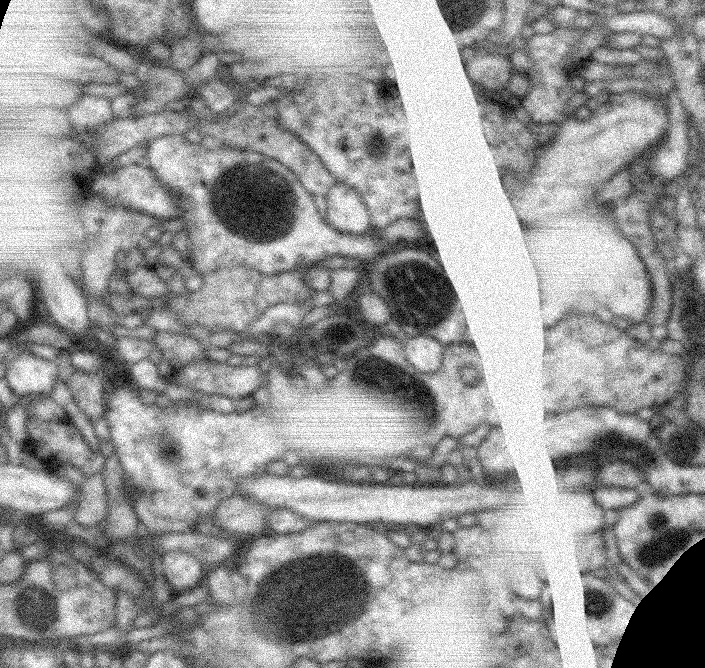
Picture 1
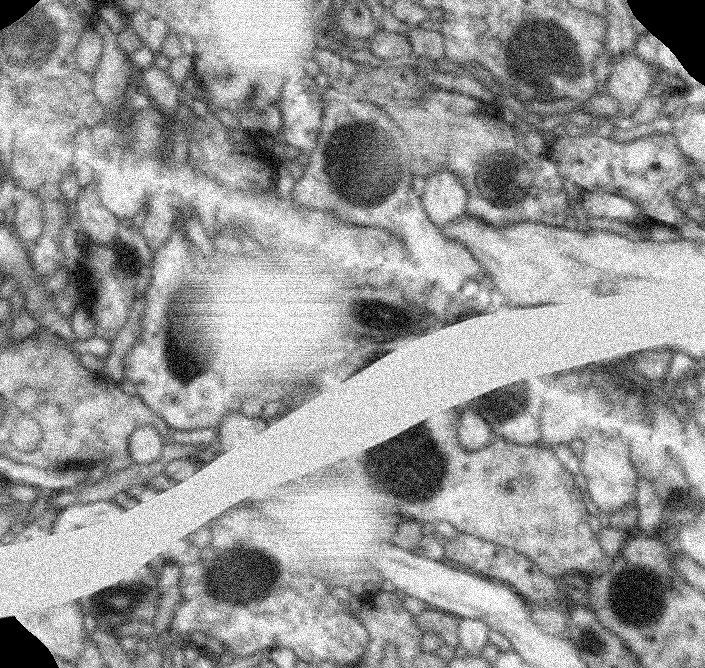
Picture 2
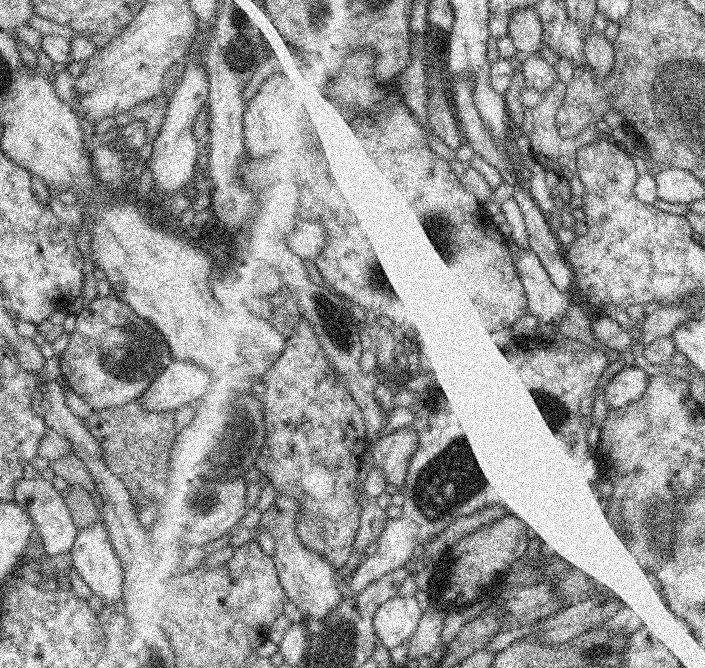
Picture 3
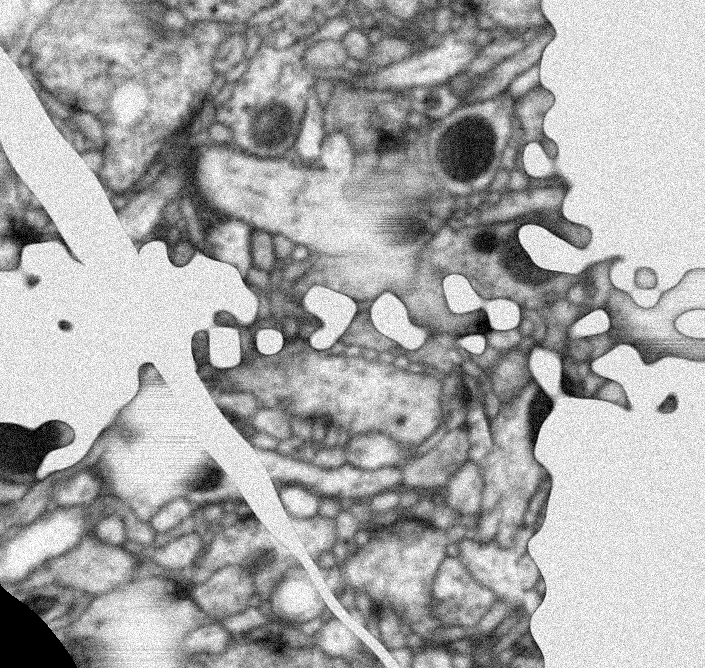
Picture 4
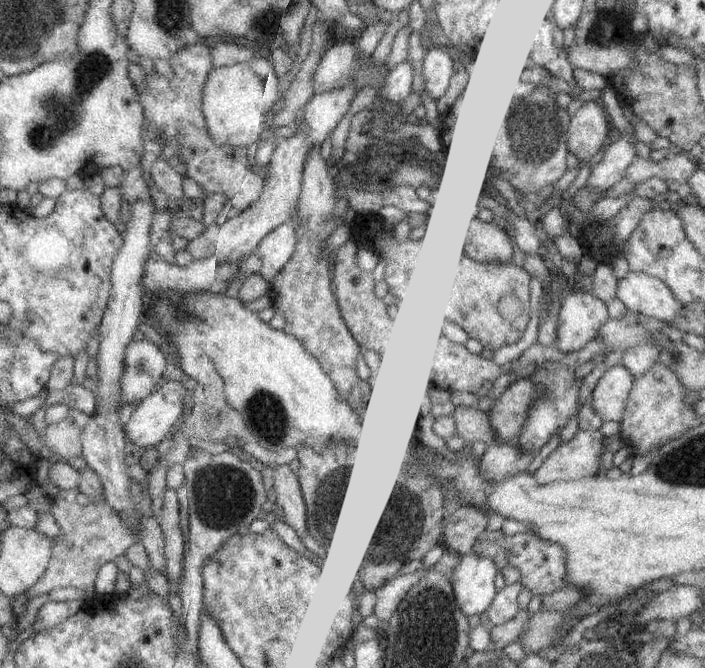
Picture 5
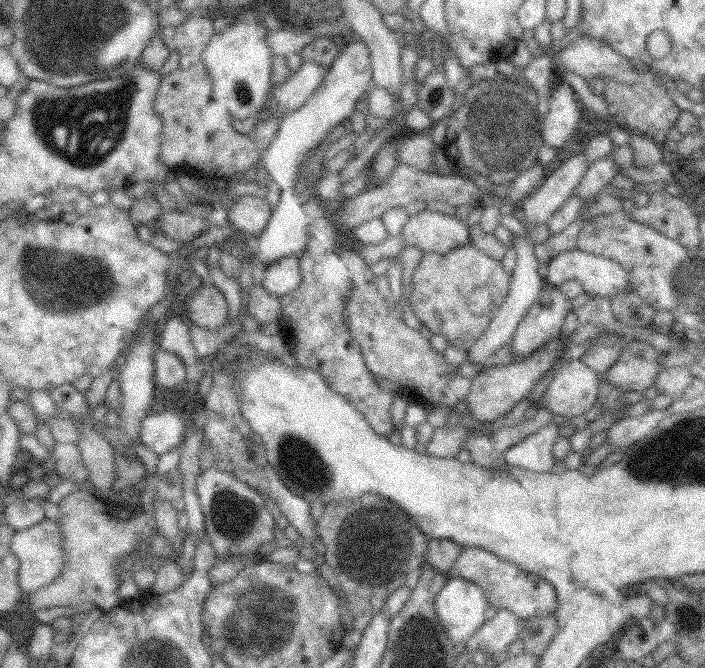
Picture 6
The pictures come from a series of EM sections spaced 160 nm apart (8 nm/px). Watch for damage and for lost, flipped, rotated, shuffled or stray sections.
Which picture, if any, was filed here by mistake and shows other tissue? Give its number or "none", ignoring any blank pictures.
none

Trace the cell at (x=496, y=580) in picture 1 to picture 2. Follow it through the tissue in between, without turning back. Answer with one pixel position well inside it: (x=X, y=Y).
(x=384, y=619)

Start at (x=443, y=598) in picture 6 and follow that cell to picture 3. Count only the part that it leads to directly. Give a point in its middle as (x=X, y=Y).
(x=396, y=622)

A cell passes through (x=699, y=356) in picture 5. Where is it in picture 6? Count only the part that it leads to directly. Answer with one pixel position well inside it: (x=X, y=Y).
(x=635, y=369)

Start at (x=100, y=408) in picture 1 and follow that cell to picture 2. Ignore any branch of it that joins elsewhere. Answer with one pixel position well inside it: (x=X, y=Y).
(x=156, y=227)

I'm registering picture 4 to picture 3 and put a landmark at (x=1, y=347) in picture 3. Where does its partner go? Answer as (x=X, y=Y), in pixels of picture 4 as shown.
(x=219, y=7)

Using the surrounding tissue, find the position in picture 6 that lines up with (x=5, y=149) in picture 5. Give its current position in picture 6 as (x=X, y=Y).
(x=40, y=156)

